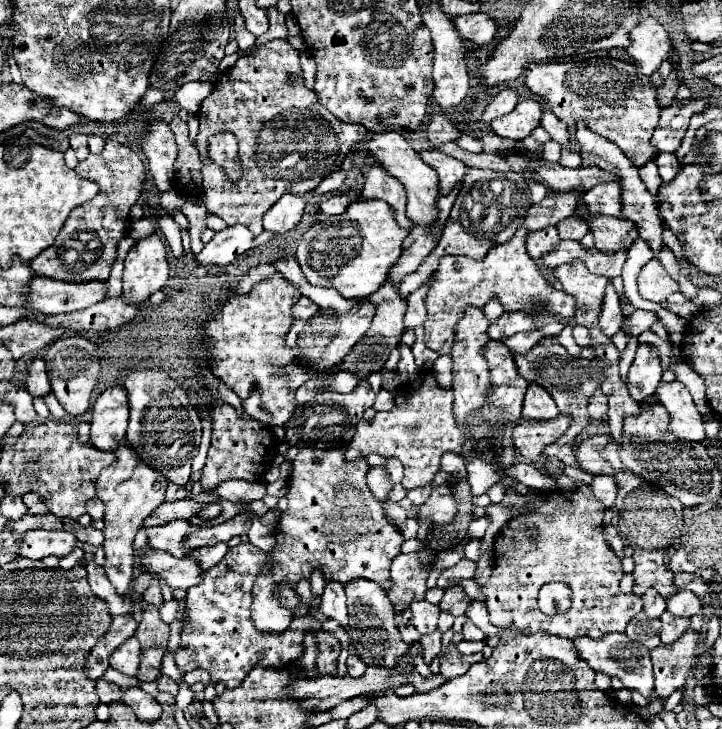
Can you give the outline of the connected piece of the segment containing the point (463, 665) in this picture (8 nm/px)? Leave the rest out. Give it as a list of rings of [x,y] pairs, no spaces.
[[[449,649],[445,651],[445,655],[441,657],[441,675],[445,679],[455,679],[457,675],[465,675],[465,671],[469,671],[469,667],[473,663],[479,663],[483,659],[481,653],[475,655],[463,655],[457,649]]]

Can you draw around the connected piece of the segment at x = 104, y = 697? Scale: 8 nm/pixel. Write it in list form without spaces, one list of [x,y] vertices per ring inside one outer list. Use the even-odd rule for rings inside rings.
[[[103,677],[97,679],[97,695],[99,695],[99,701],[105,703],[105,705],[111,705],[115,701],[119,701],[121,697],[121,689],[113,683],[107,683]]]

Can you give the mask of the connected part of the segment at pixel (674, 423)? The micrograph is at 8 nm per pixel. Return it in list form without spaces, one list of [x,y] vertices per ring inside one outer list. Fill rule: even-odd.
[[[661,381],[657,387],[659,401],[667,407],[669,413],[669,429],[681,441],[703,441],[703,417],[697,411],[687,387],[679,381],[665,383]]]

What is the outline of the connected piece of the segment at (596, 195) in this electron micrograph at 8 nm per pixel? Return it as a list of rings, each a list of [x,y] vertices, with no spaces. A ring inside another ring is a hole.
[[[603,183],[593,189],[589,189],[583,195],[583,203],[591,213],[603,213],[613,217],[623,217],[621,213],[621,195],[617,183]]]

